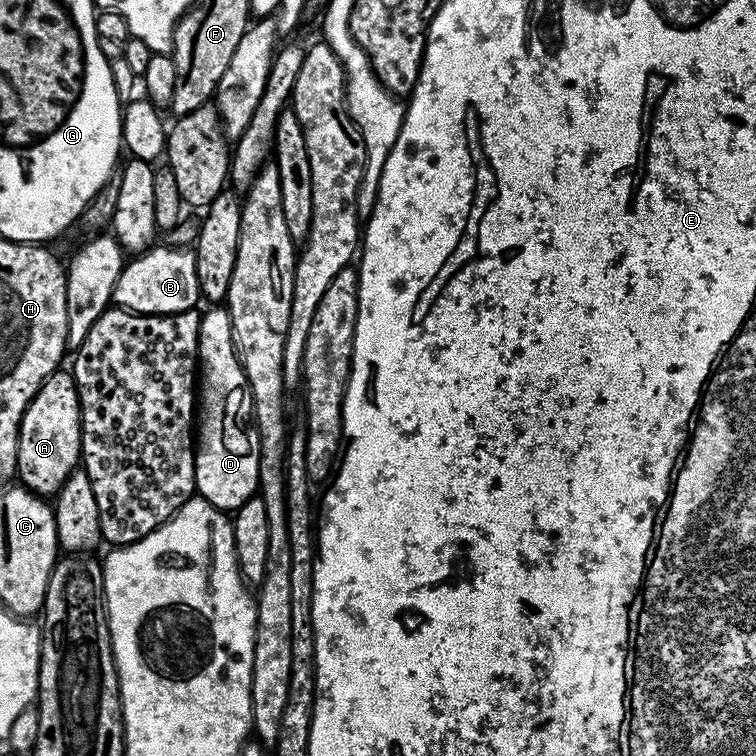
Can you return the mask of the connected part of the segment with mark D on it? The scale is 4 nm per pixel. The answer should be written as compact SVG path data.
M212 306L207 313L206 311L200 317L200 350L198 353L198 439L194 444L194 451L196 453L196 492L203 496L204 499L209 500L214 507L221 510L235 510L241 508L242 505L250 499L250 497L257 495L260 486L260 441L253 429L243 420L244 408L240 405L240 400L244 402L251 401L252 392L248 388L248 379L244 373L244 367L238 362L236 351L232 345L232 327L230 326L230 318L228 317L227 307Z

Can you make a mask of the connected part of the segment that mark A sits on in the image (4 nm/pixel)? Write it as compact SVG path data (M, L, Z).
M68 370L51 372L42 382L38 394L30 402L20 423L20 445L16 455L16 472L23 487L44 498L55 497L71 472L77 471L80 454L80 399L76 393L76 380Z

